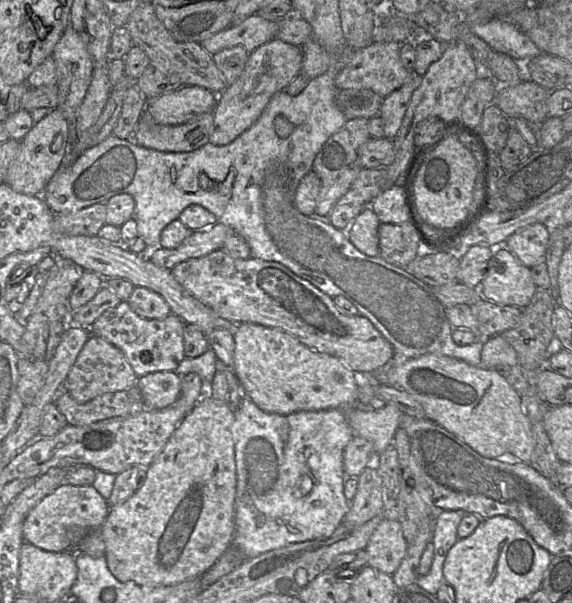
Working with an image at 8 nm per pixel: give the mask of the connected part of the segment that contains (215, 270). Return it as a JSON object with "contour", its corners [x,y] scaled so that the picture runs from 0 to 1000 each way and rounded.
{"contour":[[[378,415],[313,436],[299,449],[336,491],[385,526],[411,537],[444,536],[495,547],[531,572],[593,594],[629,625],[684,604],[687,575],[643,527],[598,519],[580,493],[486,434],[414,430]]]}

